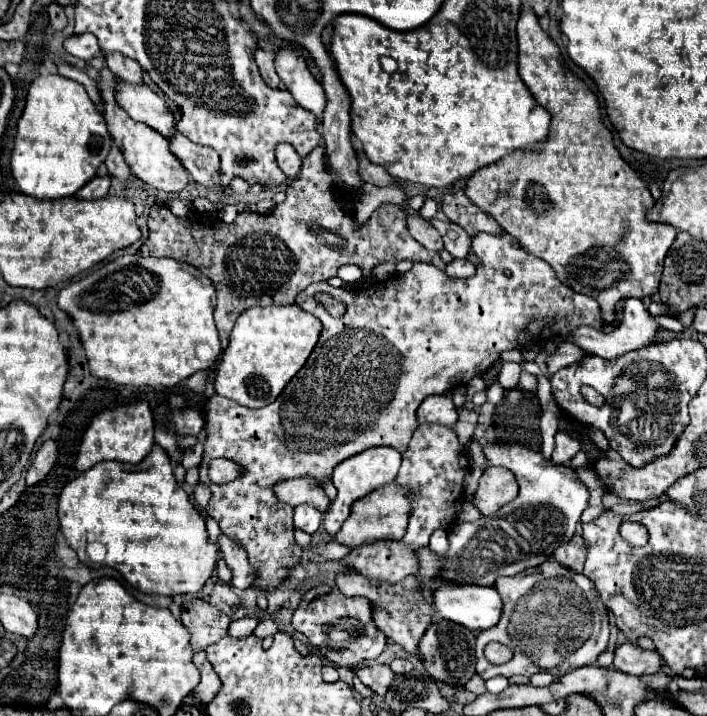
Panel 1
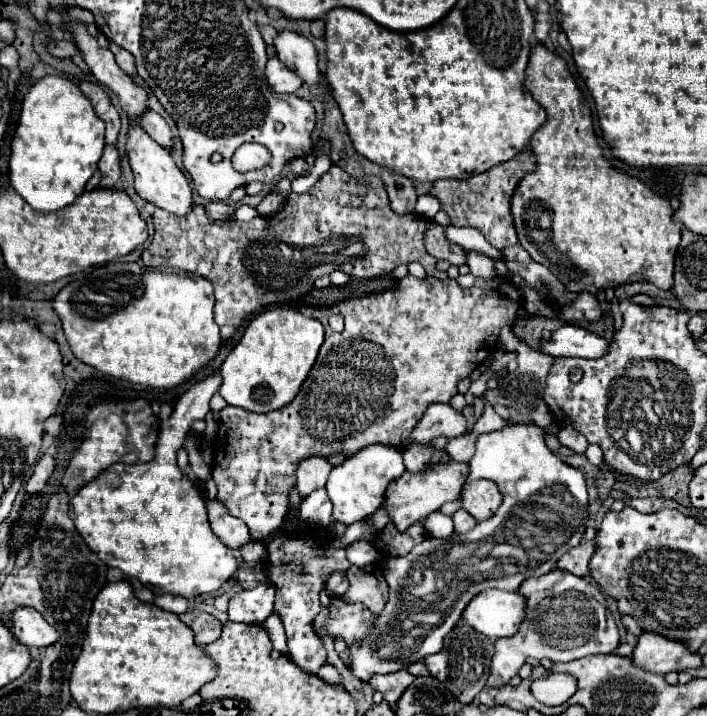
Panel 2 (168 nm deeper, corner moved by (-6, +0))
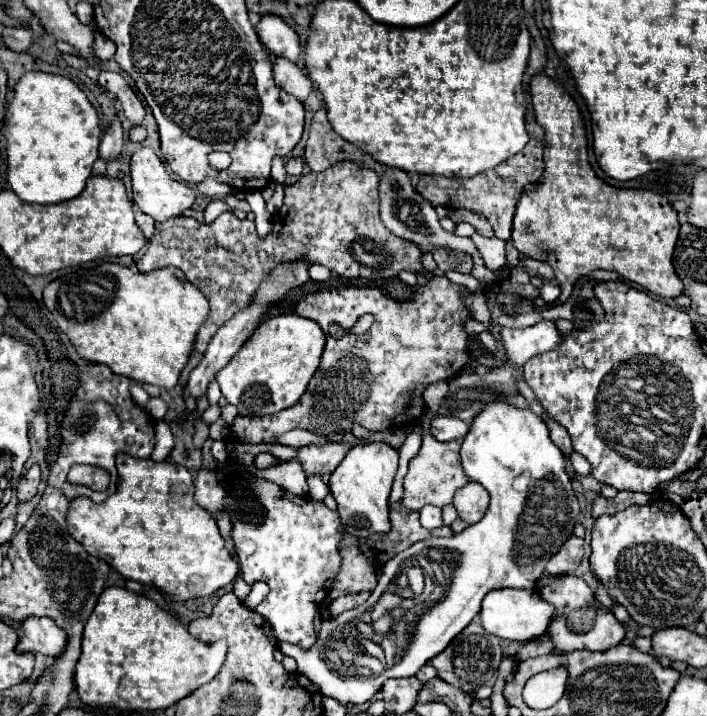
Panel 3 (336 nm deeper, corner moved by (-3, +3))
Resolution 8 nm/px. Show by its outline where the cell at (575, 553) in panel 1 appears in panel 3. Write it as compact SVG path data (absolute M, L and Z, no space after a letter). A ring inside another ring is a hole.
M570 536L568 542L562 544L562 548L548 560L546 564L546 574L560 576L560 574L572 574L580 560L582 560L582 544L584 540L578 536Z

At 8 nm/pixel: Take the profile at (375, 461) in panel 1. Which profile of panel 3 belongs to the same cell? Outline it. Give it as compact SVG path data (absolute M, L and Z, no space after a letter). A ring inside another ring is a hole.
M358 444L354 446L340 466L330 474L330 492L338 502L338 514L344 530L352 536L368 538L372 534L384 534L390 530L388 498L398 470L398 452L388 444Z

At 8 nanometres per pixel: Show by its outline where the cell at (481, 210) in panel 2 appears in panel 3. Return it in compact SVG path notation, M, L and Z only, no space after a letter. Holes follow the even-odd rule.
M530 106L526 112L526 130L530 136L528 144L516 156L504 160L504 164L498 164L496 168L492 168L488 172L480 172L474 178L444 178L444 176L432 176L432 174L420 176L420 180L416 184L418 194L424 196L434 206L446 206L446 208L462 206L462 208L470 208L470 210L482 214L492 224L496 238L510 240L516 202L518 202L524 186L536 184L544 172L544 160L542 160L544 130L534 120L534 110Z

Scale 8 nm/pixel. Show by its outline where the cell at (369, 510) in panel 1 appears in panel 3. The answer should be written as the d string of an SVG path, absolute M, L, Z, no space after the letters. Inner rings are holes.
M425 409L420 418L422 428L424 429L424 434L422 434L422 448L420 448L418 456L410 460L408 474L404 476L404 498L400 502L406 508L410 508L410 510L420 510L426 504L444 508L446 504L452 502L454 492L468 482L468 476L462 470L462 462L460 462L460 444L462 444L462 440L438 442L430 434L433 415L432 411Z

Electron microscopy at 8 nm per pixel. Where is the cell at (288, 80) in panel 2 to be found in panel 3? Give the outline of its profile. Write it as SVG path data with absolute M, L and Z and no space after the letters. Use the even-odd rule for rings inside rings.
M276 58L276 62L274 62L274 82L284 92L296 96L300 102L304 102L308 98L308 94L314 90L312 82L304 76L300 66L296 66L294 62L284 60L284 58Z

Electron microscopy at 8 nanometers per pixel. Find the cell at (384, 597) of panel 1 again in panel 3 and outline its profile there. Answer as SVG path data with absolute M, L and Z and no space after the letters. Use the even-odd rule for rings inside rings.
M344 534L338 548L342 556L342 566L336 574L330 598L334 600L338 596L358 594L362 590L372 592L376 588L376 572L374 566L366 560L366 556L358 550L358 540L354 536Z

